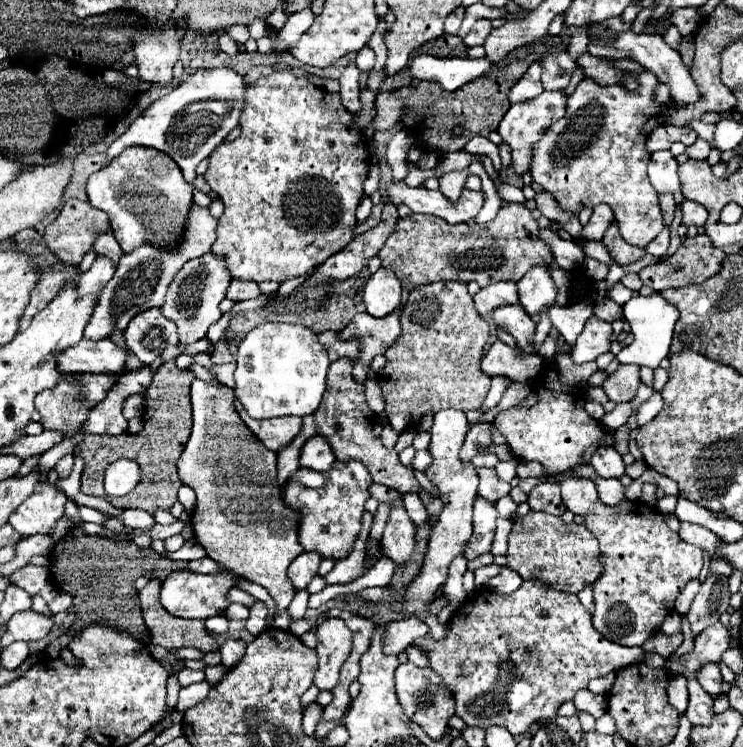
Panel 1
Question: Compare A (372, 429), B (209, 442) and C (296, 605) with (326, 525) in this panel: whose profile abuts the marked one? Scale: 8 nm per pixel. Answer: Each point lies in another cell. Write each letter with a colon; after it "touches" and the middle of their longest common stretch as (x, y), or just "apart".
A: touches (360, 462)
B: touches (300, 519)
C: apart

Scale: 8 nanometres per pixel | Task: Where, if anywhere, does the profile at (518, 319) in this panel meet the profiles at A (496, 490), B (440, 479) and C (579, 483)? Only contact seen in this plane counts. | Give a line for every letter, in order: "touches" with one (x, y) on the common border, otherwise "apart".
A: apart
B: apart
C: apart

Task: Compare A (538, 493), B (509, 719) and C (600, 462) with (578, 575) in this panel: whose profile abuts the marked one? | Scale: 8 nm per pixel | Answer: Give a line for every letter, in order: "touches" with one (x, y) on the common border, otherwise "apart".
A: touches (545, 512)
B: touches (551, 584)
C: apart

